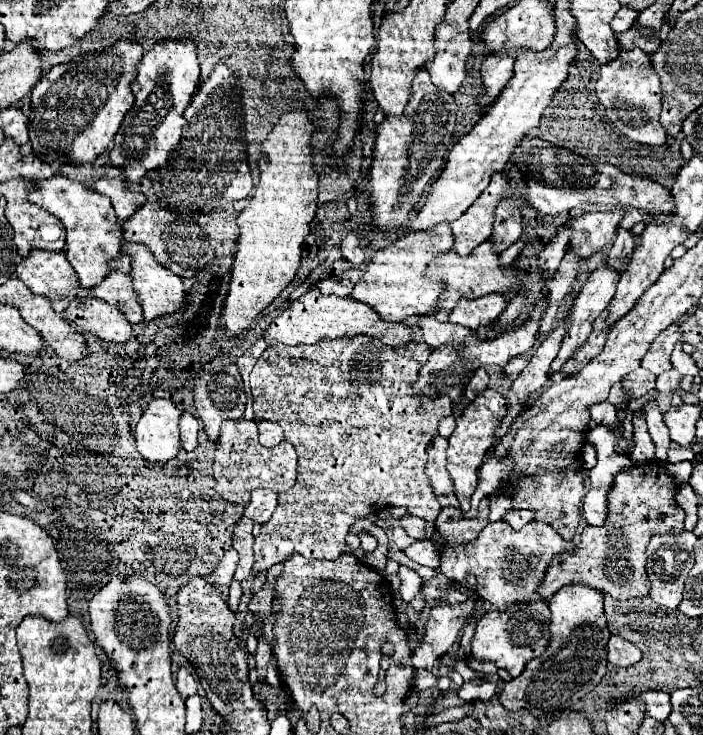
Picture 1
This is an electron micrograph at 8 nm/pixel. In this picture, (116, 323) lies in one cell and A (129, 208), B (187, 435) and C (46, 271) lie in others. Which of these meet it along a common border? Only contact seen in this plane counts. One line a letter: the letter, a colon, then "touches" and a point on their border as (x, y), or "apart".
A: apart
B: apart
C: touches (69, 302)

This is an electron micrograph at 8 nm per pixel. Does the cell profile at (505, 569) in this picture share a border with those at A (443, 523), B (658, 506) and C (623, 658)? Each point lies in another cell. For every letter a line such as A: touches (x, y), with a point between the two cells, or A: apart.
A: touches (469, 541)
B: touches (549, 566)
C: apart

